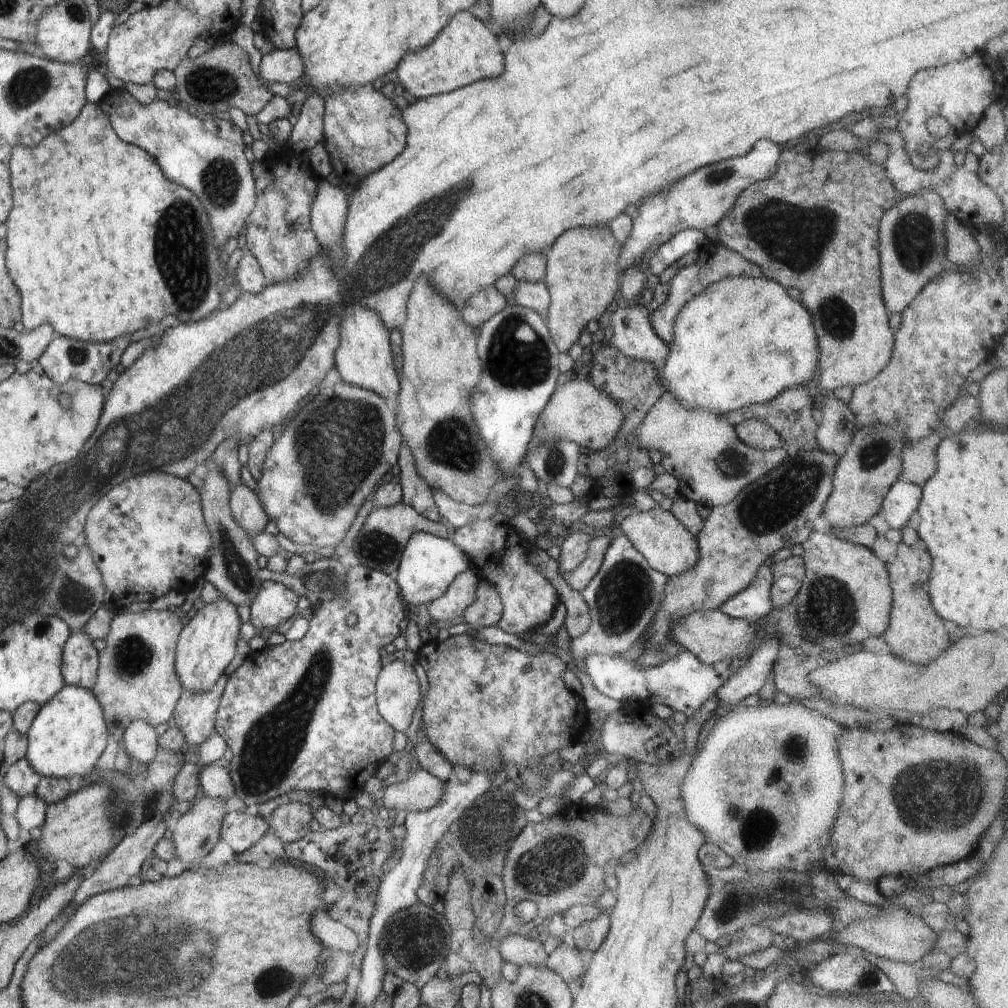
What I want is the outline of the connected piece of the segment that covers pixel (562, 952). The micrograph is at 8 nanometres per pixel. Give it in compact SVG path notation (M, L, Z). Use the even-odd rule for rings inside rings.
M562 943L547 954L545 966L554 970L568 985L576 978L583 977L586 970L581 954L574 947Z

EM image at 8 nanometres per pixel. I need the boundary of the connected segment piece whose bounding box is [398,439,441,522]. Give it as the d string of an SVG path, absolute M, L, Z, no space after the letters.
M404 439L400 445L400 452L398 452L398 464L401 472L404 504L414 508L418 514L428 520L441 522L441 514L432 498L431 488L428 488L428 484L420 478L414 456Z

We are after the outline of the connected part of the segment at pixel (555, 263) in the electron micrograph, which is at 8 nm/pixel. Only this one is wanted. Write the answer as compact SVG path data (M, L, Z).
M604 225L572 228L564 232L548 252L544 284L550 292L550 306L544 317L550 338L559 352L567 353L590 320L601 321L617 304L621 270L618 267L620 244Z

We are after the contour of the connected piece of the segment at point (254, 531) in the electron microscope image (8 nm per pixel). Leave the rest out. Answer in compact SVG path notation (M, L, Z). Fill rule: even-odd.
M244 485L232 488L229 496L229 507L234 520L240 524L240 528L246 530L246 534L252 538L264 532L269 519L262 508L256 494Z

